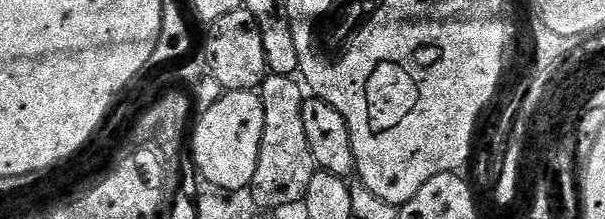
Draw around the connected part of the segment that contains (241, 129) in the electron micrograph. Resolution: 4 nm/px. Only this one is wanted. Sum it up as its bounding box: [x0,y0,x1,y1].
[191,89,263,193]

